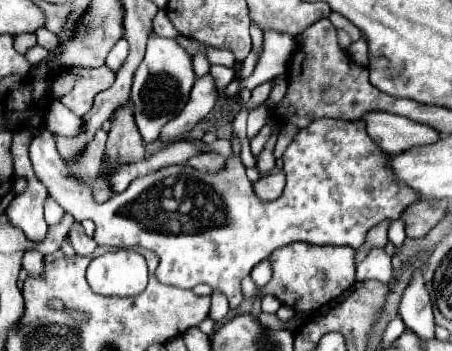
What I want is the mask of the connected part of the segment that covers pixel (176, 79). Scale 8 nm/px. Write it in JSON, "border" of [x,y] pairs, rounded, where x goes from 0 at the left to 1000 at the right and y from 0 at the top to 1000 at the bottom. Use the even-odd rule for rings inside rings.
{"border":[[[334,88],[321,168],[299,202],[294,254],[290,254],[299,350],[316,385],[316,402],[325,407],[343,402],[356,368],[400,322],[400,311],[418,282],[427,236],[431,236],[431,208],[423,191],[423,157],[387,111],[365,111],[352,105],[343,88]]]}

